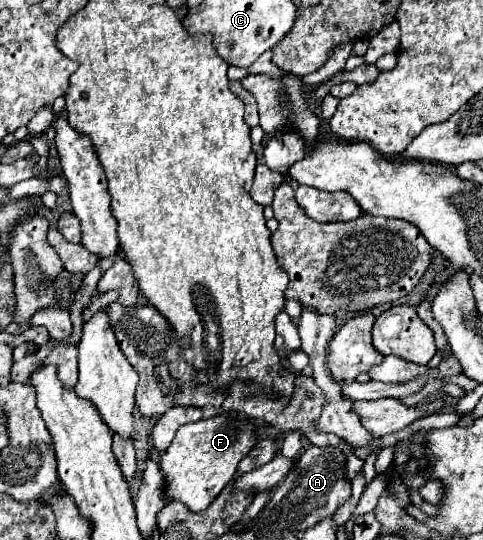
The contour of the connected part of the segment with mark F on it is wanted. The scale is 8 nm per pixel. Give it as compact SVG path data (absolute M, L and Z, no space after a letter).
M217 414L213 418L203 418L179 428L175 440L161 456L161 470L165 474L165 496L167 500L179 500L191 508L191 512L201 512L215 500L215 496L233 478L237 464L249 454L257 444L257 436L251 422L231 422L229 416Z

